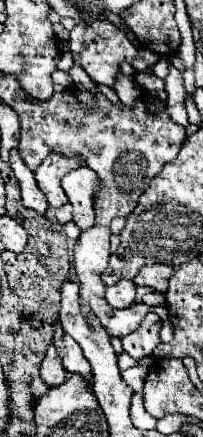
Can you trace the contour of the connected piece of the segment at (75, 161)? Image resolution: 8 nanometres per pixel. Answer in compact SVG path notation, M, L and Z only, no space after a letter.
M52 153L34 171L36 183L42 189L42 193L46 195L50 207L56 209L56 207L62 207L62 205L68 203L68 197L66 197L60 181L62 181L62 177L66 173L70 173L72 169L78 169L78 167L82 167L82 159L80 157L66 157L66 155Z

